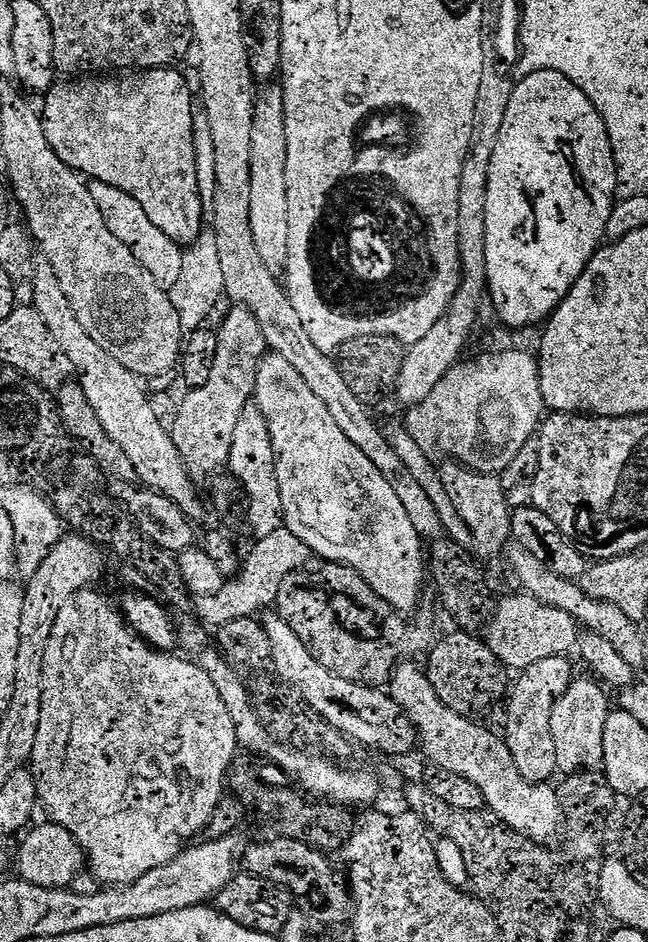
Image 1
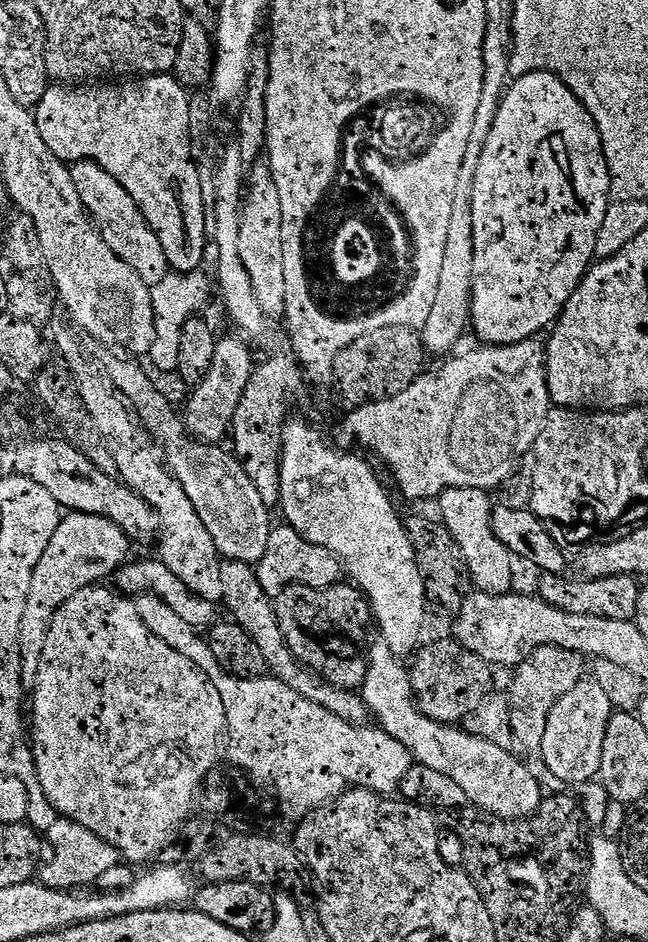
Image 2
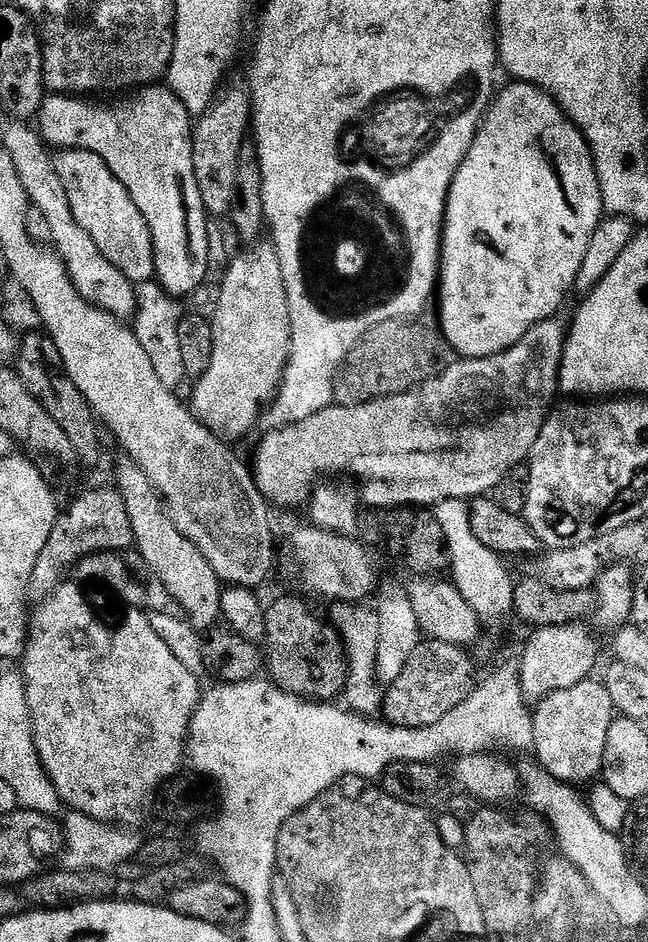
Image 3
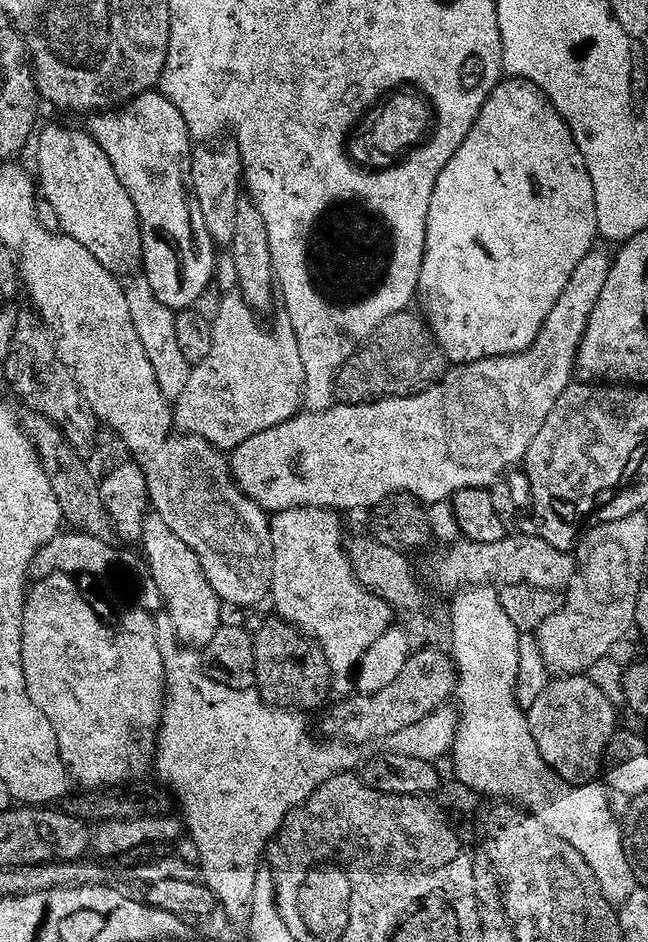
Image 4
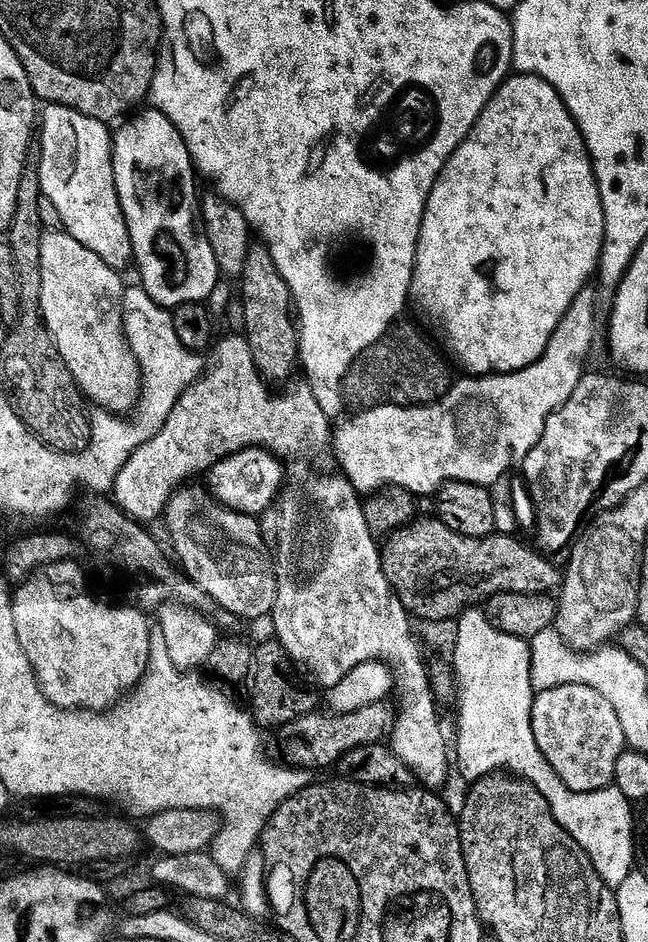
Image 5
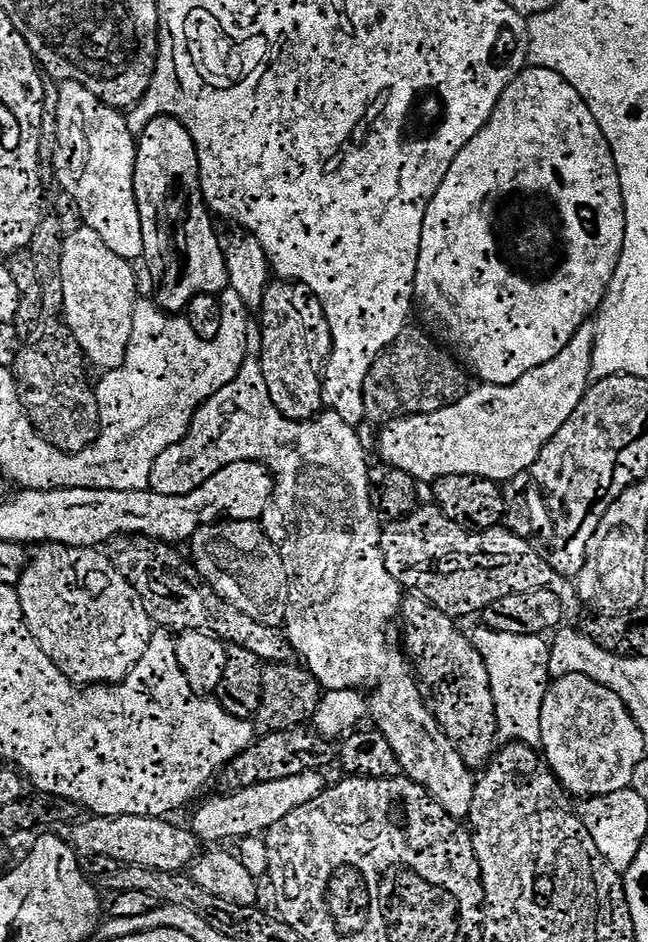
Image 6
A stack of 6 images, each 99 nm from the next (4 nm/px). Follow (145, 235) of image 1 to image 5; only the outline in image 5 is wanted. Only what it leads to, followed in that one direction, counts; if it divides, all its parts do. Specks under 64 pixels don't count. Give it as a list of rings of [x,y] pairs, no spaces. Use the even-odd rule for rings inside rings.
[[[48,104],[38,128],[42,160],[43,197],[54,204],[66,231],[86,250],[94,250],[106,266],[117,270],[133,263],[130,230],[122,214],[112,165],[113,133],[103,120],[95,120],[73,108]]]

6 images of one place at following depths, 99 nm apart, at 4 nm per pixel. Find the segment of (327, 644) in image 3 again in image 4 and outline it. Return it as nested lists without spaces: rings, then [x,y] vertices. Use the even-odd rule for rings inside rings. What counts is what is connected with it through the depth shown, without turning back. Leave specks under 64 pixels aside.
[[[279,618],[268,620],[260,629],[255,629],[254,639],[256,688],[265,704],[286,708],[297,714],[309,714],[319,713],[329,703],[328,691],[334,685],[334,677],[324,651],[315,640],[308,639],[293,624]]]

